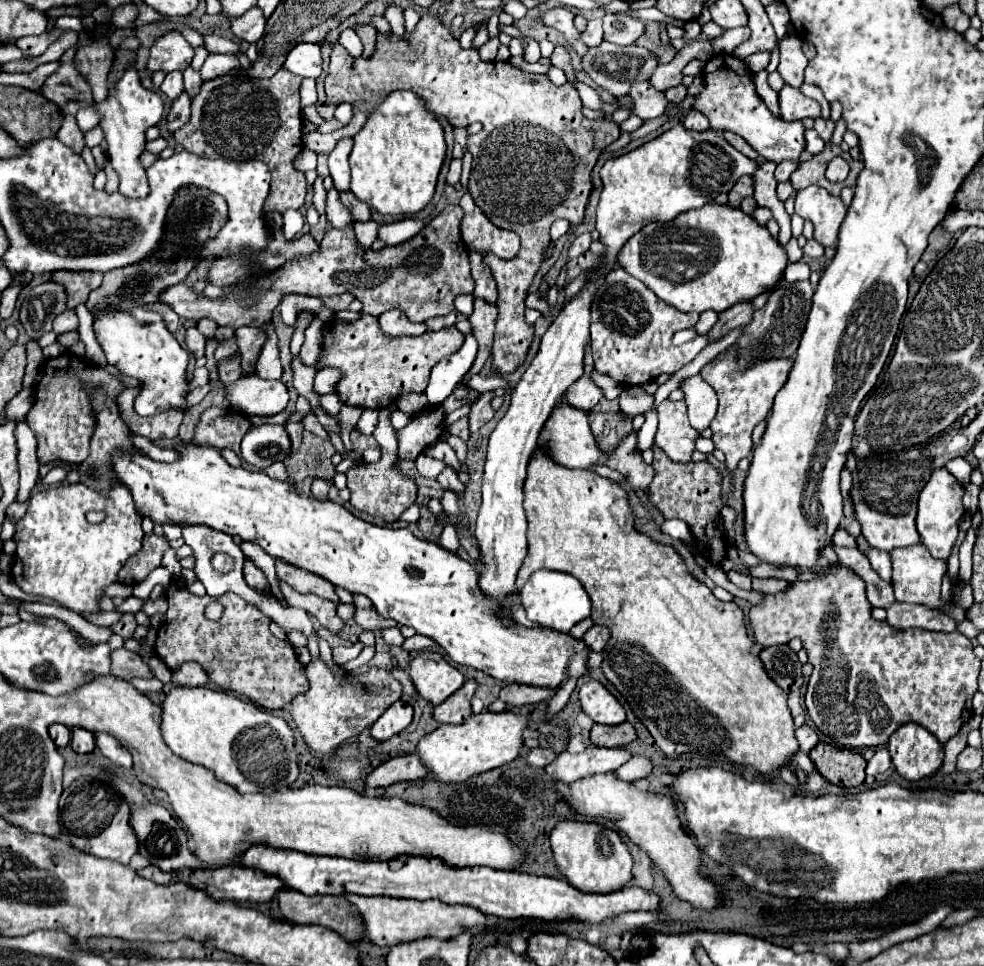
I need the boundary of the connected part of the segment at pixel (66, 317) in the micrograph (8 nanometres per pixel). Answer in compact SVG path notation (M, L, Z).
M73 310L63 312L61 316L57 316L57 318L53 320L53 330L55 330L55 334L63 334L63 332L77 330L77 326L79 326L79 320L77 320L77 316L75 316Z

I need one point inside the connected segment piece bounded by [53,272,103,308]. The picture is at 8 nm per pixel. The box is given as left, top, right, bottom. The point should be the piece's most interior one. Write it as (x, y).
(79, 284)

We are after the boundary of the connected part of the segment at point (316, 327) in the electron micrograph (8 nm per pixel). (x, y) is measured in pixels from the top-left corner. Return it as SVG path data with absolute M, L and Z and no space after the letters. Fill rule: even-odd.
M315 320L307 330L305 330L305 342L303 342L303 348L301 348L301 360L303 364L311 366L311 368L317 368L317 362L319 362L319 354L321 354L321 328L323 328L323 322Z

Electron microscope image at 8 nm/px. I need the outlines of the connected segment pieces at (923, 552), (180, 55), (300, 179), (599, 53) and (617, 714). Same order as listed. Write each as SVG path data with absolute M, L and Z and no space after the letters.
M923 544L897 548L891 552L893 560L893 590L897 602L909 602L909 604L923 604L933 610L941 610L941 580L943 570L947 570L947 562L935 560L929 550Z
M169 32L151 46L147 70L151 74L157 70L183 72L191 64L193 56L195 56L195 52L193 52L191 44L179 32Z
M285 68L267 80L223 76L203 82L201 92L191 104L191 122L173 134L175 142L187 152L205 158L249 158L265 162L273 174L265 212L301 208L307 194L307 182L305 176L293 168L293 158L303 150L299 84L301 76L295 76Z
M601 42L599 46L589 48L587 56L583 58L583 72L587 72L591 76L591 80L597 86L601 86L603 90L607 90L613 98L625 96L633 82L649 80L655 66L657 66L657 58L653 58L649 54L649 50L635 46L635 44L633 46L617 46L611 42Z
M597 680L579 688L579 702L583 712L597 724L621 724L625 722L625 710L617 698Z

